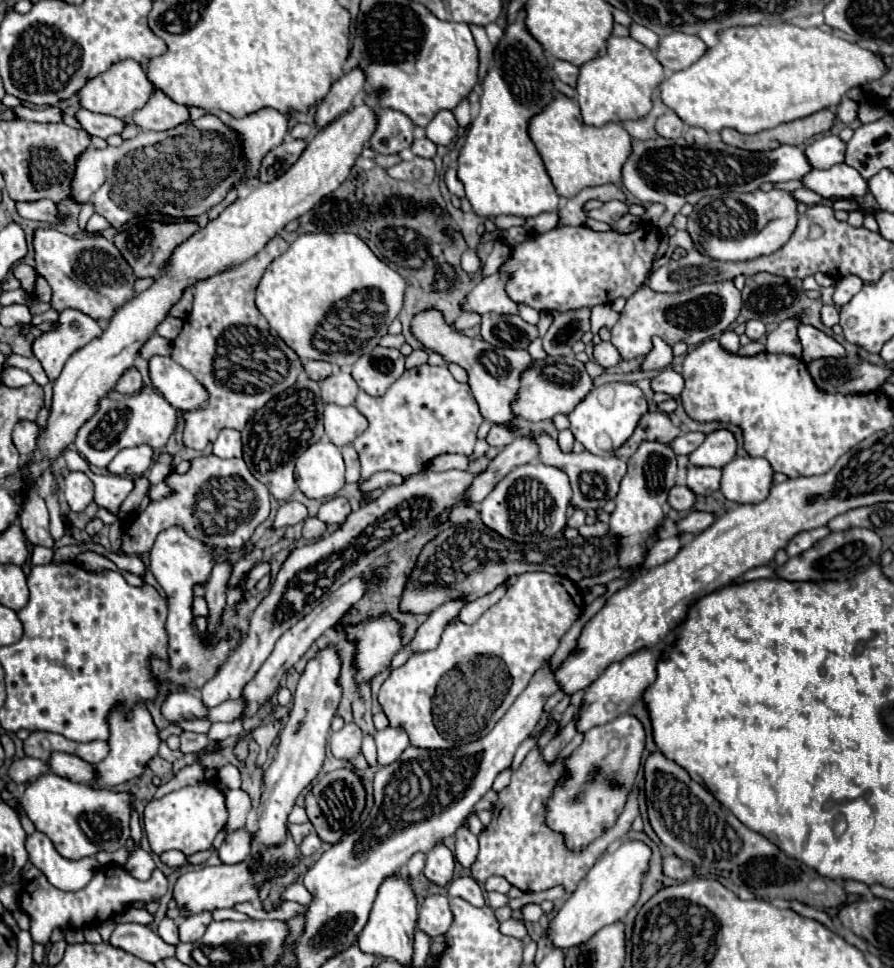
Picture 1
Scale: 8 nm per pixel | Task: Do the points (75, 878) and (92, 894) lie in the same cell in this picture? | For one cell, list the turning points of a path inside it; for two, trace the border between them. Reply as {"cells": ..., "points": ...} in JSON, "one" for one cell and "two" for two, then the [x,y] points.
{"cells":"two","points":[[43,874],[47,877],[49,883],[52,883],[57,889],[75,892],[84,889],[91,882],[95,871],[98,871],[102,866]]}

